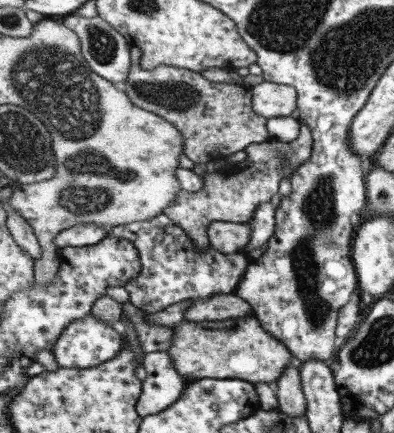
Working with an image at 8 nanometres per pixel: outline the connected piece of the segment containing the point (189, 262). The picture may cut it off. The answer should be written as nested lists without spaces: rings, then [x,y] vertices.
[[[270,202],[257,205],[251,219],[246,221],[250,227],[246,247],[232,254],[218,252],[211,246],[207,246],[205,251],[195,251],[194,243],[184,233],[183,228],[173,224],[162,213],[148,220],[109,228],[104,237],[126,239],[135,247],[139,257],[139,273],[123,285],[128,293],[128,302],[141,311],[153,313],[185,299],[205,299],[213,294],[233,293],[248,268],[250,257],[247,249],[257,249],[266,243],[273,233],[274,210]]]

